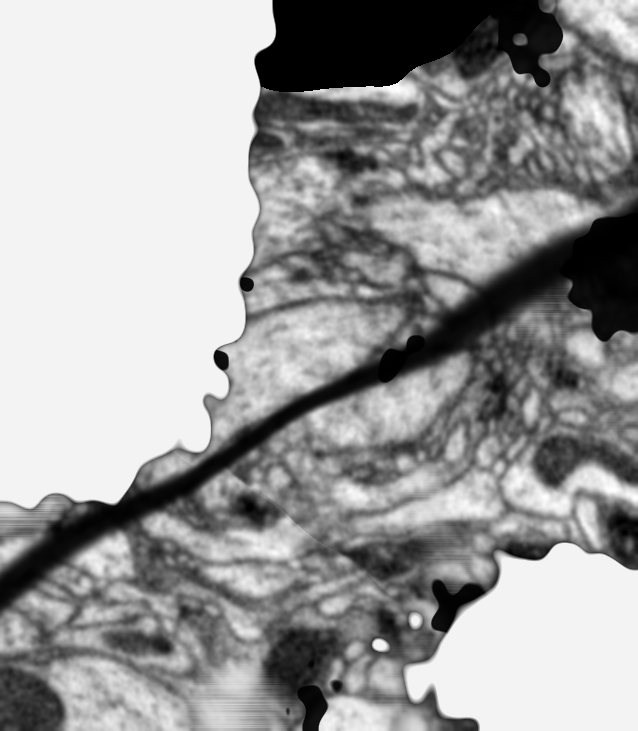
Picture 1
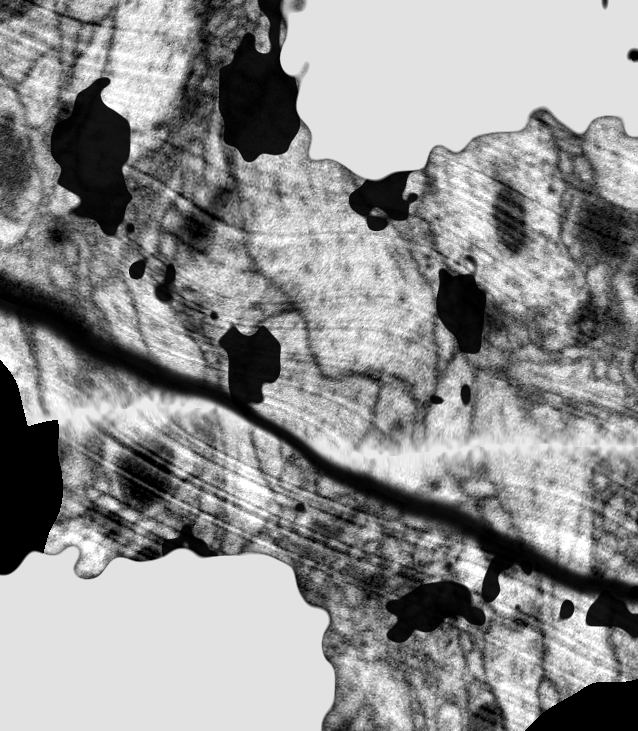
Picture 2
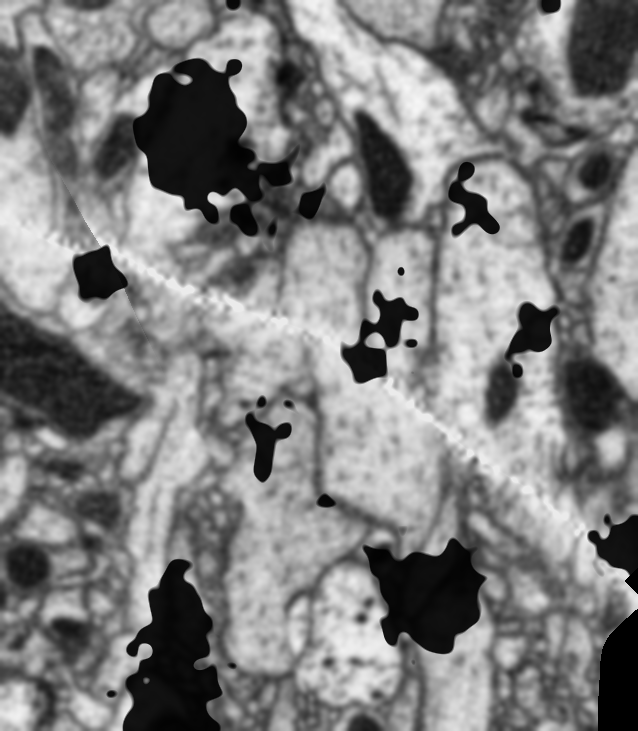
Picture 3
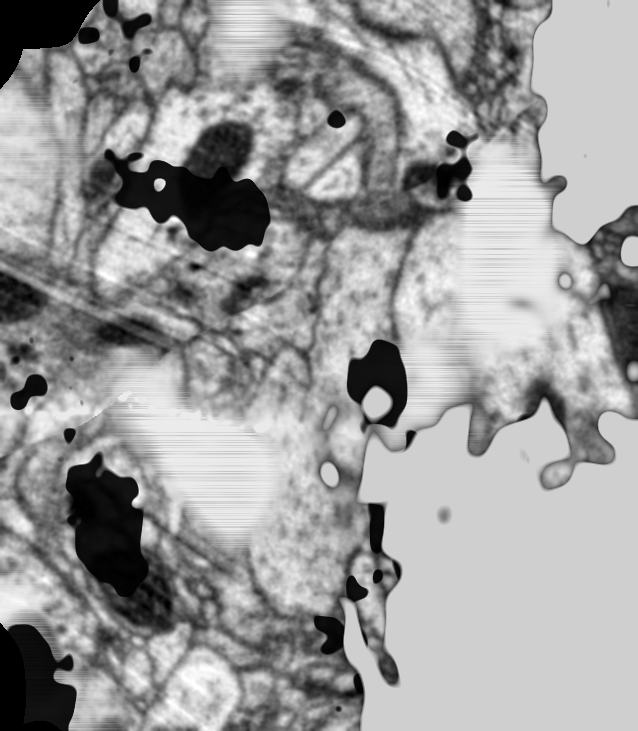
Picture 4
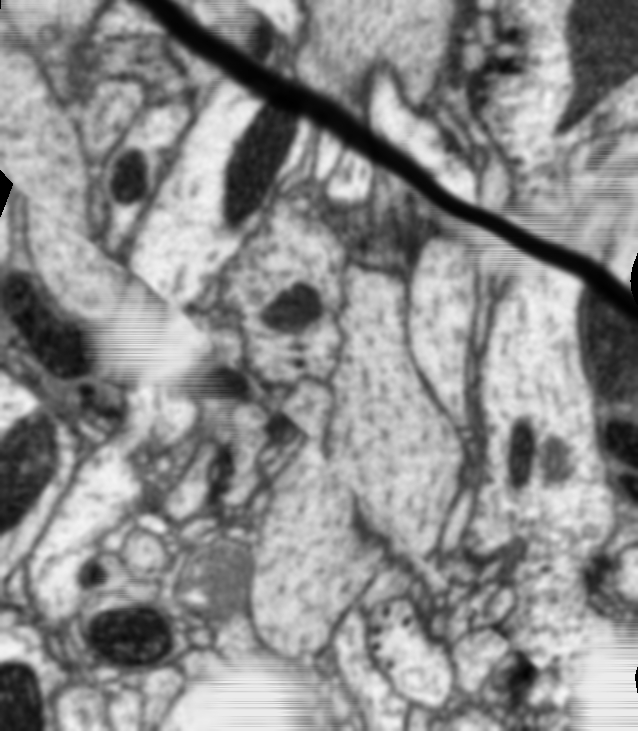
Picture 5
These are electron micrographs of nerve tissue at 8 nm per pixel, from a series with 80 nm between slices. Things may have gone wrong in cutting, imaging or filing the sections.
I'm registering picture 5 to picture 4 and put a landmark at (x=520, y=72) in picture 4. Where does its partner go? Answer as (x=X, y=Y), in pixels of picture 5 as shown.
(x=527, y=58)

